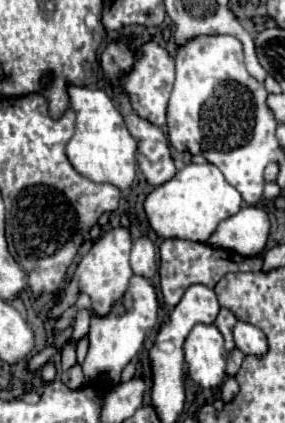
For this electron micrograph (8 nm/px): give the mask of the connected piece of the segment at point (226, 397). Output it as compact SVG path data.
M227 377L221 388L220 392L222 401L226 404L234 399L234 396L239 392L239 385L234 377Z

